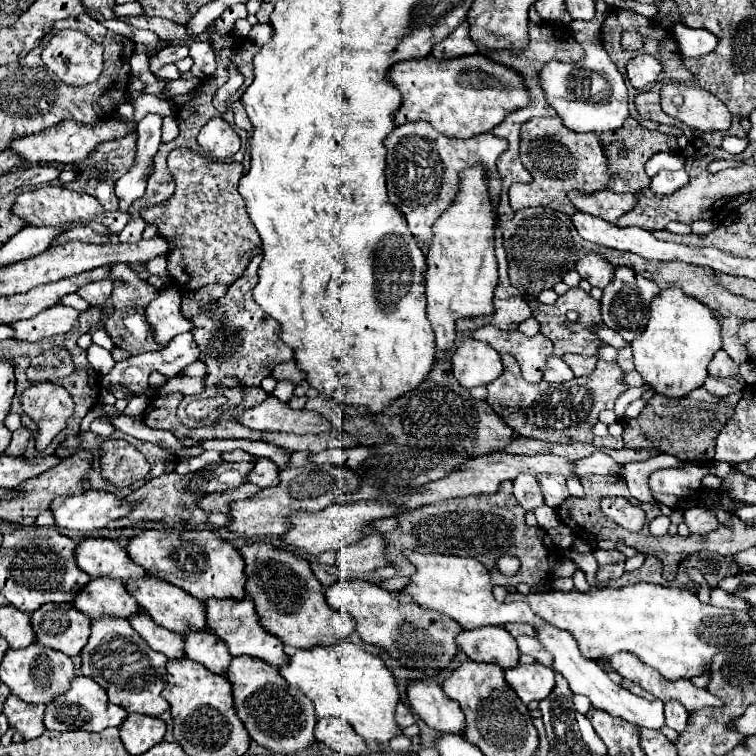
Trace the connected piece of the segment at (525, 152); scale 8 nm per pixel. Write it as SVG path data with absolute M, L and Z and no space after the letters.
M547 117L547 119L529 119L521 125L521 161L527 167L527 171L533 175L533 181L529 185L511 185L509 199L511 207L515 211L525 207L551 207L555 211L561 211L565 215L575 215L577 209L569 201L569 191L577 189L581 193L595 193L609 187L609 181L613 179L613 173L609 171L609 159L605 155L605 147L601 145L599 137L595 133L577 133L563 125L561 117Z

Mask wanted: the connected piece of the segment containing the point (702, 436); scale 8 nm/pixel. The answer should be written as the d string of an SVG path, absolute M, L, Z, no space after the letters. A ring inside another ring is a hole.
M655 393L647 401L647 405L643 407L643 411L639 413L637 419L627 419L627 417L623 419L625 447L629 447L629 449L657 449L661 453L675 455L685 463L699 463L699 465L705 463L705 465L709 465L713 461L713 455L715 455L715 437L733 415L733 409L735 409L739 397L741 397L741 393L731 393L717 403L697 403L697 401L691 401L691 399L687 399L687 401L685 399L669 399L665 395ZM683 407L705 407L705 409L717 411L715 427L709 427L709 429L701 431L699 435L695 435L689 425L681 425L681 423L673 421L673 417L677 417Z

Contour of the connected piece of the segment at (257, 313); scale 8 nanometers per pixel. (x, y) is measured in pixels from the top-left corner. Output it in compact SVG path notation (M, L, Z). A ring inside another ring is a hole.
M255 255L251 263L247 265L245 273L229 287L227 295L219 299L219 305L223 305L223 311L227 313L225 323L211 321L207 313L199 313L199 317L193 319L195 323L195 341L201 349L199 359L207 365L207 377L205 377L205 391L201 395L191 395L181 401L181 405L187 407L187 403L195 399L209 399L221 393L215 385L221 377L237 375L247 387L259 387L261 379L265 379L271 369L277 363L293 359L293 349L283 343L281 339L281 325L279 321L271 321L271 317L253 301L253 277L257 285L257 269L261 263L261 255Z

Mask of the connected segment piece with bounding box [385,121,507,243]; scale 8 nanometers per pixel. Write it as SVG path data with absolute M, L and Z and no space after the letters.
M413 121L395 127L393 133L385 139L385 147L389 201L405 215L409 231L415 239L423 243L433 241L433 223L451 207L451 201L455 201L459 193L459 173L475 165L485 167L489 197L493 203L493 211L497 213L499 193L503 185L497 171L497 159L507 149L507 139L493 133L481 133L469 139L455 139L435 131L435 127L427 121Z

